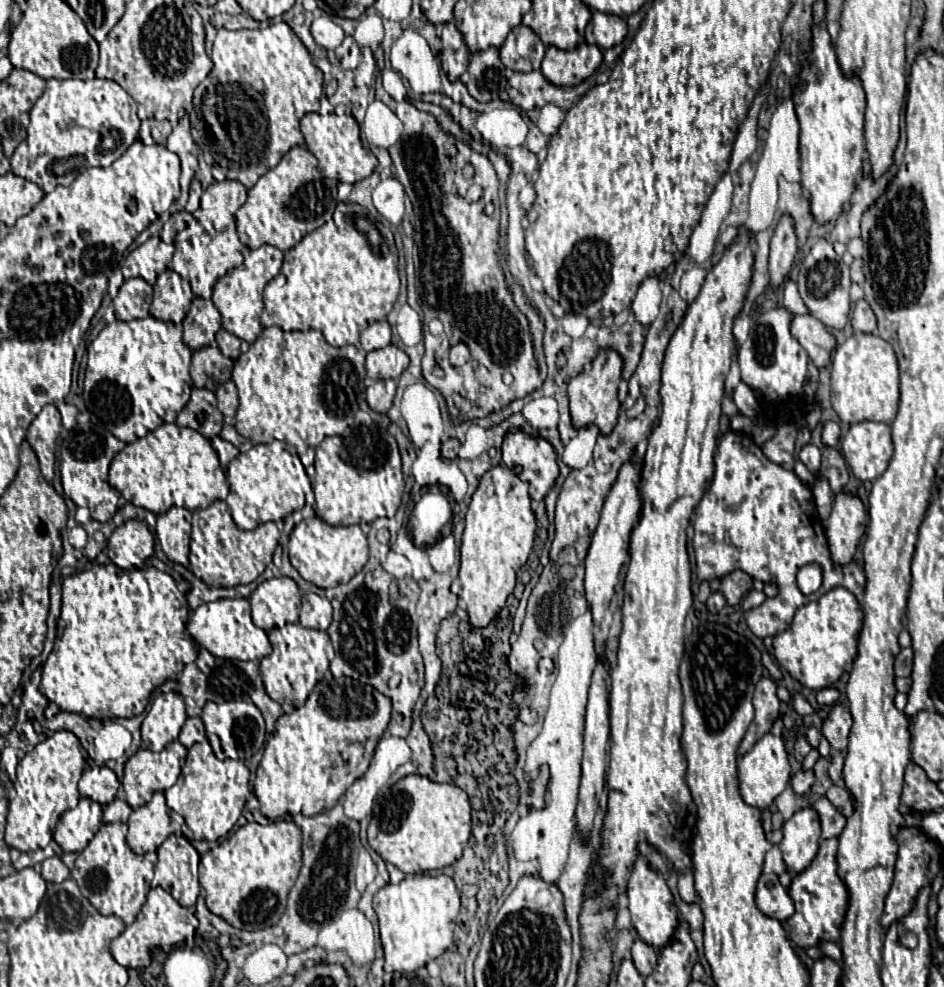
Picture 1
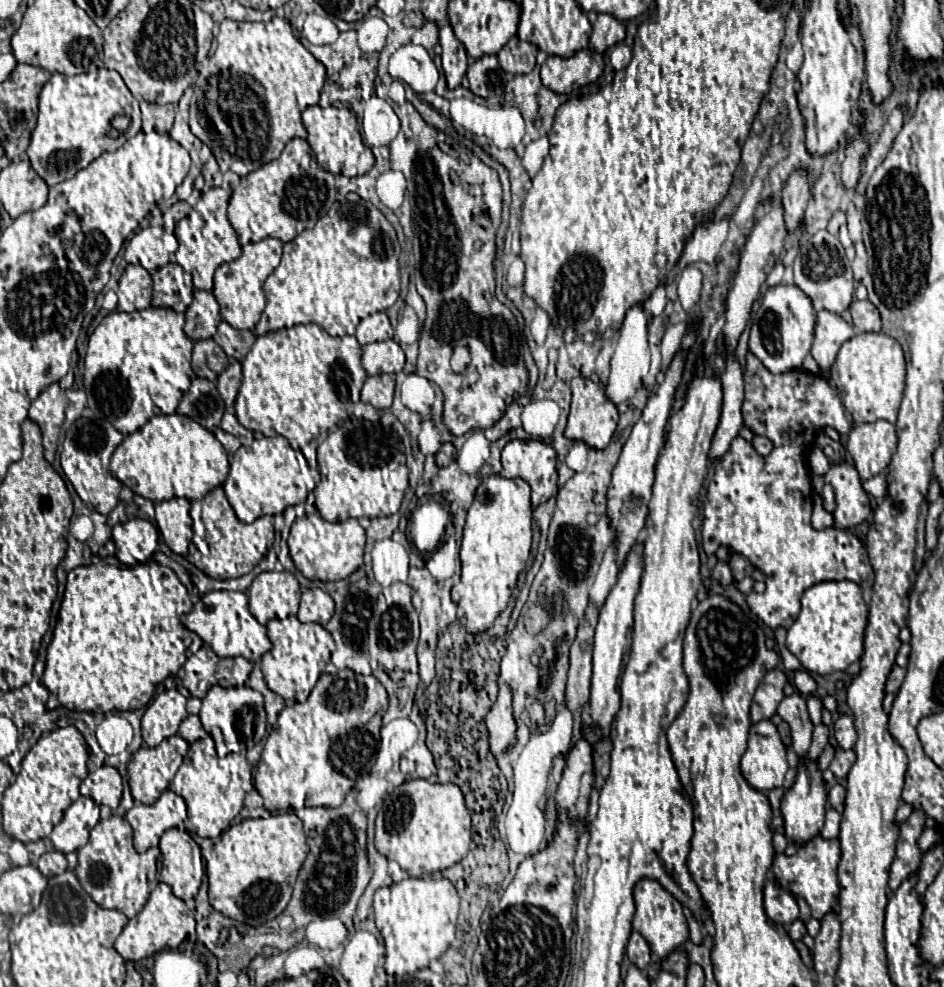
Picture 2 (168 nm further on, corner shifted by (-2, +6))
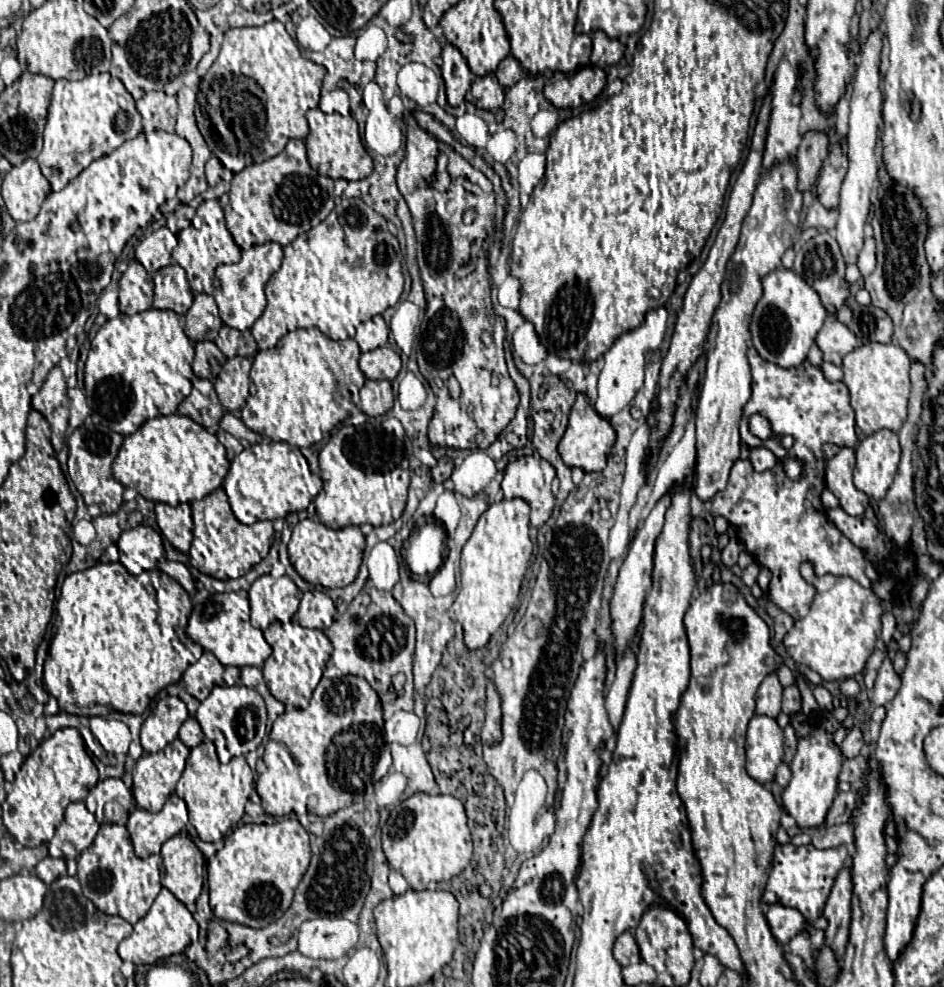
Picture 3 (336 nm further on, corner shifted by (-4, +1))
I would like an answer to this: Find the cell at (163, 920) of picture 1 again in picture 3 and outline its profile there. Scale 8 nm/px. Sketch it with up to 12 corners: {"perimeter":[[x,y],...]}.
{"perimeter":[[163,887],[119,943],[123,961],[153,965],[198,938],[193,915]]}

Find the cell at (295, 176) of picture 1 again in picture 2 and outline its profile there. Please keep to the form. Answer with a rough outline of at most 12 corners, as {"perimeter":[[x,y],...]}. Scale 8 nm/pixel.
{"perimeter":[[307,140],[241,178],[229,222],[243,244],[291,242],[337,190]]}

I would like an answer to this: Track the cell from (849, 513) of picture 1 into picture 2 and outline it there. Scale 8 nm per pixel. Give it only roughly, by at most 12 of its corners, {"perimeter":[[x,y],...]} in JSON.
{"perimeter":[[855,466],[825,474],[835,488],[833,526],[855,530],[871,514]]}

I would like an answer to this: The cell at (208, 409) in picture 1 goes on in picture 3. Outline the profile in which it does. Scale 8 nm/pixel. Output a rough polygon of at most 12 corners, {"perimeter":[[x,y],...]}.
{"perimeter":[[193,377],[193,391],[177,413],[215,429],[223,407],[209,379]]}

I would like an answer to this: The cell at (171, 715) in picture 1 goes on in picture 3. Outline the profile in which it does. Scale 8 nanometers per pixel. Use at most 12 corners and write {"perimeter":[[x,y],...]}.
{"perimeter":[[163,697],[141,727],[147,753],[177,739],[189,717],[179,697]]}

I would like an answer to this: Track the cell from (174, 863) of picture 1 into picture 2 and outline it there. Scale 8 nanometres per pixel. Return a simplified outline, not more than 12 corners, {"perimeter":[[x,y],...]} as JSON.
{"perimeter":[[171,828],[158,879],[187,904],[205,875],[200,847]]}

